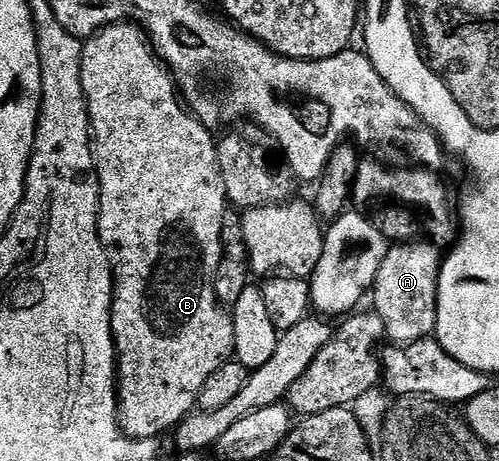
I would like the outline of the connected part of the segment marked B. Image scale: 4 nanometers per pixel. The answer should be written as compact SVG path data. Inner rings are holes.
M123 22L120 24L110 24L108 27L99 30L92 37L89 37L82 46L82 85L84 86L84 94L86 95L86 105L88 106L88 114L90 115L90 130L92 133L92 147L94 150L94 163L98 169L98 237L102 240L102 246L106 250L107 256L110 258L110 266L114 270L114 305L110 311L110 325L112 326L112 334L114 335L114 350L116 353L116 387L118 390L118 427L122 429L125 436L131 436L134 440L157 440L164 437L166 432L178 427L182 423L184 417L195 411L198 403L198 395L204 388L204 384L216 373L220 367L224 366L227 361L234 355L234 318L233 315L223 305L219 304L216 294L214 293L214 275L220 266L220 262L224 258L224 249L222 246L222 219L228 210L228 201L226 199L226 187L220 175L220 166L218 165L218 146L216 136L211 129L205 128L198 121L198 117L194 116L186 107L185 103L180 99L180 93L174 83L174 78L170 74L170 69L158 59L153 48L148 43L148 37L133 22Z

